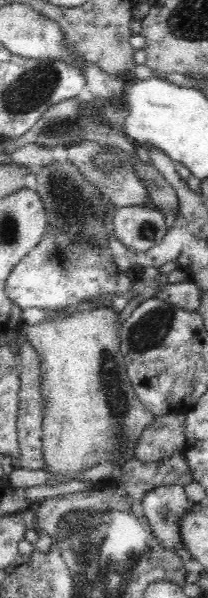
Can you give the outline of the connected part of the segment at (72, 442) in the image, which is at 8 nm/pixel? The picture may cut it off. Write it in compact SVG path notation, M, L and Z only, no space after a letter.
M99 307L53 321L43 321L39 325L25 325L21 329L21 339L27 339L40 357L40 382L45 403L42 419L42 456L45 466L41 470L55 478L79 480L83 472L103 462L113 462L121 469L135 458L136 443L155 418L132 389L120 352L121 323L117 319L119 317L115 311Z

